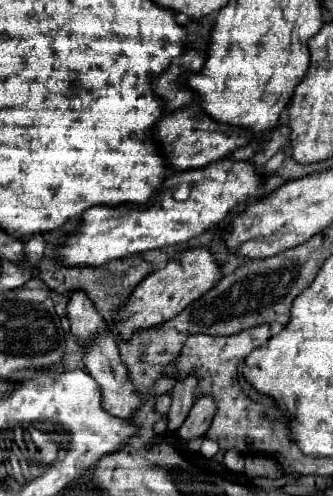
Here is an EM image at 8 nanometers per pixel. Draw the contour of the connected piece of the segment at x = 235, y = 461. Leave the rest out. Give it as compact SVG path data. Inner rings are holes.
M229 449L225 453L225 465L231 471L243 471L245 469L245 459L241 457L241 453L237 449Z

